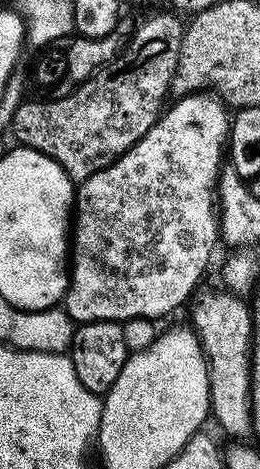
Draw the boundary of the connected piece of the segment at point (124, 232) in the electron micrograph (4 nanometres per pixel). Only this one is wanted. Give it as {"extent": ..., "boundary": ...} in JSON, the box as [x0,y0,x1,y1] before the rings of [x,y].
{"extent":[61,91,232,325],"boundary":[[[206,91],[193,92],[190,96],[181,96],[160,115],[150,130],[145,133],[132,148],[120,151],[114,160],[103,165],[97,174],[85,178],[75,188],[75,203],[73,205],[73,243],[69,248],[69,279],[67,294],[61,304],[68,316],[76,325],[88,324],[105,320],[132,320],[145,318],[158,321],[159,316],[167,316],[175,312],[187,299],[196,295],[195,287],[199,279],[207,272],[207,263],[215,252],[215,243],[221,240],[219,231],[219,214],[217,211],[217,185],[219,173],[225,164],[225,149],[231,135],[232,113],[228,105],[218,95],[208,94]]]}

